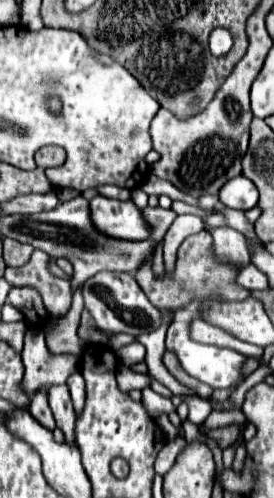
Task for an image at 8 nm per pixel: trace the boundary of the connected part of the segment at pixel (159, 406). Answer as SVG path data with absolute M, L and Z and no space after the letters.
M144 387L144 389L142 389L142 405L146 407L146 411L150 413L152 419L158 419L158 415L170 413L170 411L176 409L170 399L154 393L150 387Z

